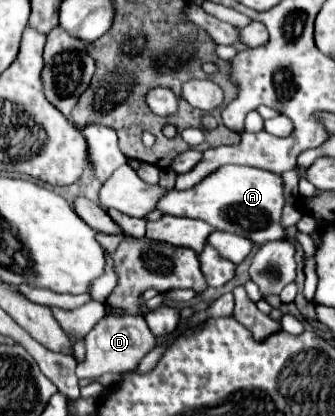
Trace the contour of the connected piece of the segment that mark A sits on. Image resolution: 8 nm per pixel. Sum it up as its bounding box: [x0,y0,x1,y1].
[158,165,286,245]

